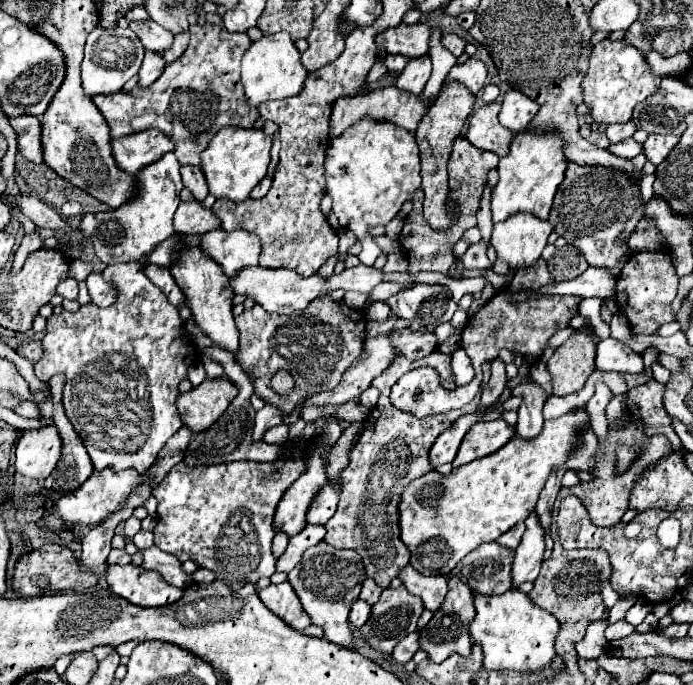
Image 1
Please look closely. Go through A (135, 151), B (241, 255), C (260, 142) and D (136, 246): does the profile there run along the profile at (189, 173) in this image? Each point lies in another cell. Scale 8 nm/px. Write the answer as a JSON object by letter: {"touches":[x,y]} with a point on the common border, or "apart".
{"A":"apart","B":"apart","C":{"touches":[205,179]},"D":{"touches":[181,177]}}

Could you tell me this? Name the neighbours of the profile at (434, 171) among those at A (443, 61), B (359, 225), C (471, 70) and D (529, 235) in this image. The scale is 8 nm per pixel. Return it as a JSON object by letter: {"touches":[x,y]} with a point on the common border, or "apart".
{"A":{"touches":[438,94]},"B":{"touches":[419,159]},"C":{"touches":[462,84]},"D":"apart"}

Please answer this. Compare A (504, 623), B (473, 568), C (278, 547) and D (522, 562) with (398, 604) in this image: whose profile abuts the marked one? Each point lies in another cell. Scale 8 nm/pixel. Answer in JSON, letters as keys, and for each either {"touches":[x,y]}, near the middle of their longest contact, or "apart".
{"A":"apart","B":"apart","C":"apart","D":"apart"}

